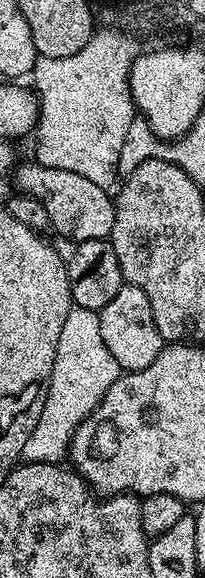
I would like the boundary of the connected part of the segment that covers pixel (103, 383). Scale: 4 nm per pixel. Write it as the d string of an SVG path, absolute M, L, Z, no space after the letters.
M77 306L71 307L68 318L64 318L64 330L60 330L60 342L56 342L56 358L52 362L44 410L40 410L40 422L36 422L36 430L32 430L32 434L28 434L28 442L24 442L22 460L27 464L62 464L67 459L74 432L98 408L98 403L119 375L116 358L108 354L108 346L104 346L104 338L100 338L98 313Z

